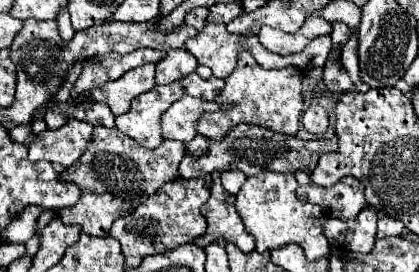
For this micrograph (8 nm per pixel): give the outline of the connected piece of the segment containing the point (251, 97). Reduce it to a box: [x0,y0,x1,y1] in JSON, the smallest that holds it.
[198,50,304,140]

